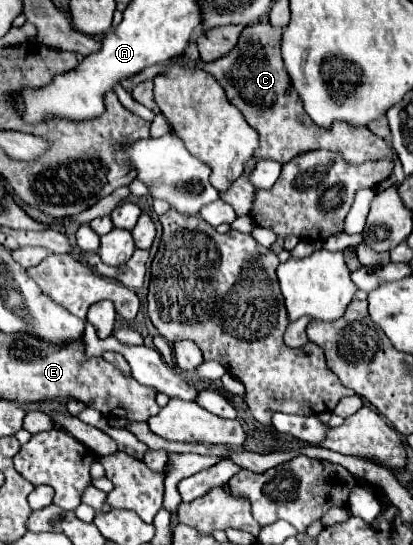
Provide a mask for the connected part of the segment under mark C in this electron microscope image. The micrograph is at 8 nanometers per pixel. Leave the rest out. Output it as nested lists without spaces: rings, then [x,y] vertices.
[[[259,21],[243,27],[239,41],[231,53],[223,55],[217,61],[211,63],[197,63],[197,61],[181,61],[185,67],[201,67],[205,73],[211,73],[219,85],[223,87],[227,99],[243,113],[245,121],[259,133],[259,149],[253,153],[253,159],[247,161],[243,175],[233,183],[233,189],[225,191],[221,199],[229,203],[237,215],[249,215],[251,205],[255,201],[255,187],[249,181],[251,171],[255,169],[255,163],[259,159],[271,159],[277,163],[287,163],[299,153],[313,151],[313,149],[329,149],[341,153],[349,163],[365,163],[365,161],[377,161],[381,157],[393,159],[391,147],[373,135],[367,127],[347,125],[347,123],[335,123],[331,129],[323,129],[315,125],[299,101],[299,95],[295,93],[291,85],[291,77],[283,65],[281,57],[281,37],[283,29],[269,25],[269,21]]]

